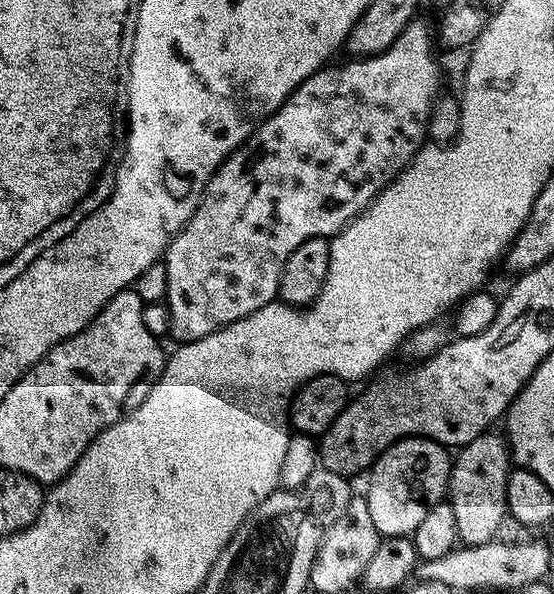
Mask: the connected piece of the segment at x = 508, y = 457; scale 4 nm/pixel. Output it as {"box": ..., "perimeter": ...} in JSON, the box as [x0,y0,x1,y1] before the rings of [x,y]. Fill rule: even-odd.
{"box":[449,434,513,545],"perimeter":[[[484,434],[473,442],[462,445],[458,449],[459,457],[454,457],[449,477],[449,503],[453,506],[453,518],[457,526],[459,540],[464,545],[484,544],[497,537],[497,526],[506,518],[508,513],[506,486],[507,477],[513,468],[513,457],[509,445],[502,435],[491,436]]]}

